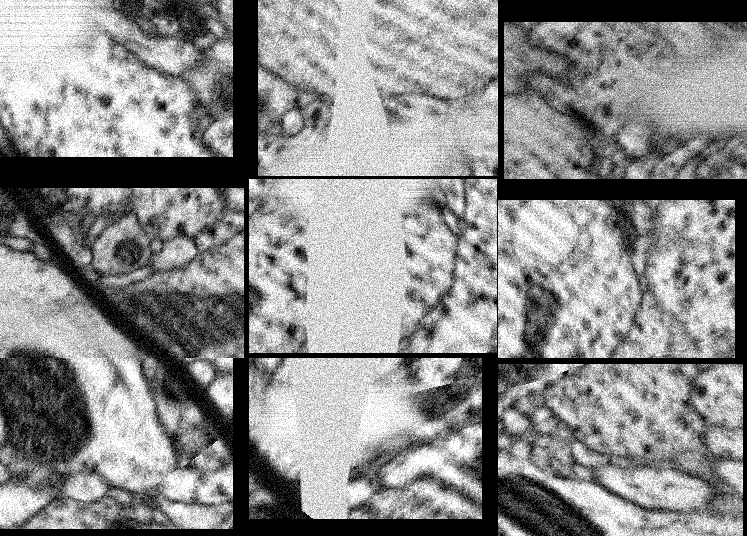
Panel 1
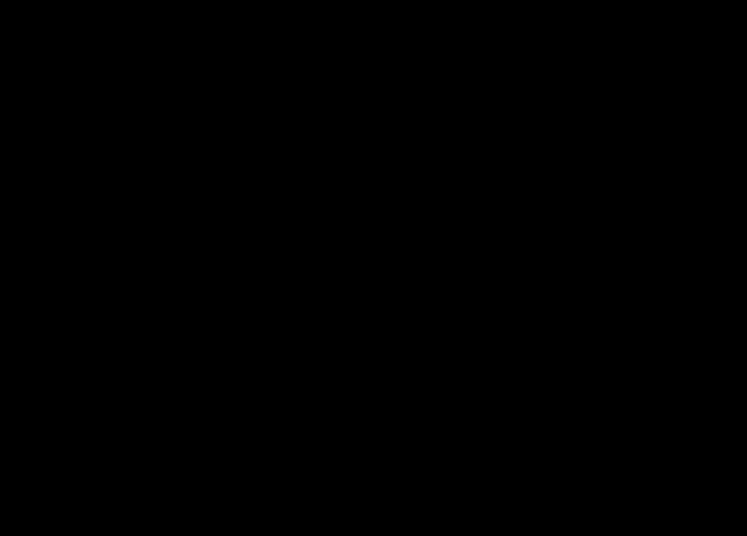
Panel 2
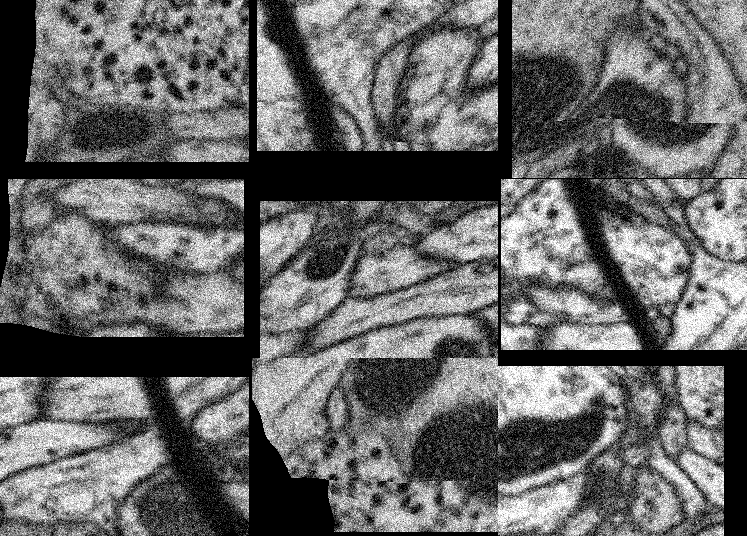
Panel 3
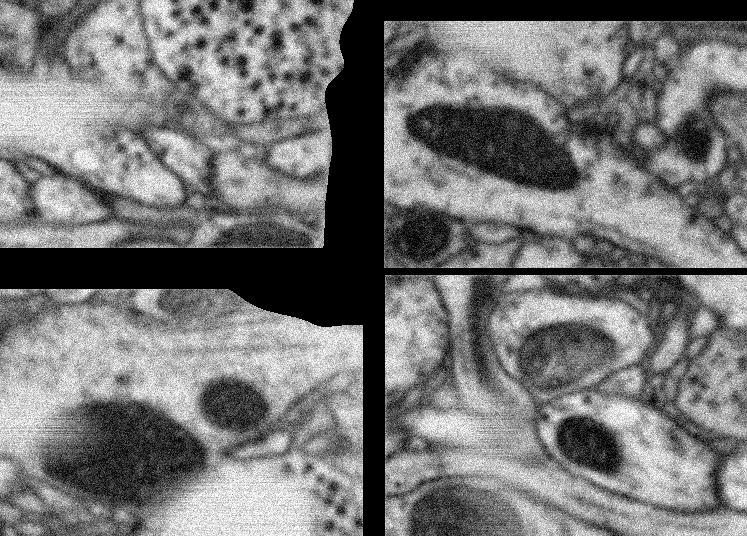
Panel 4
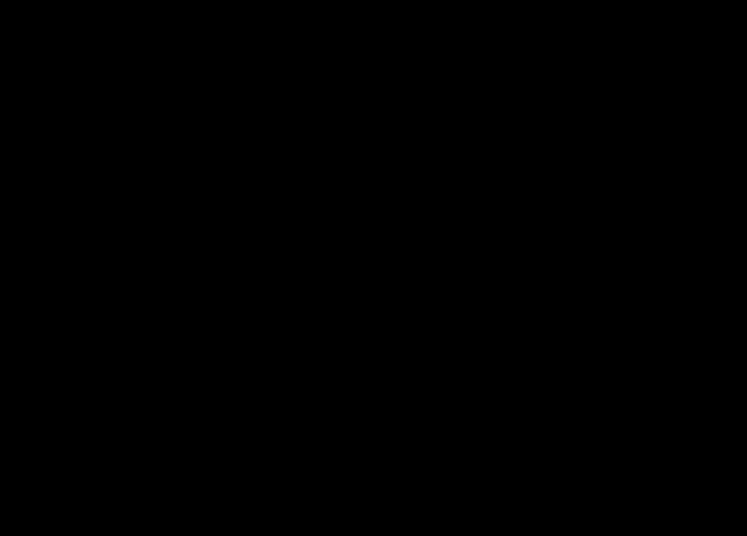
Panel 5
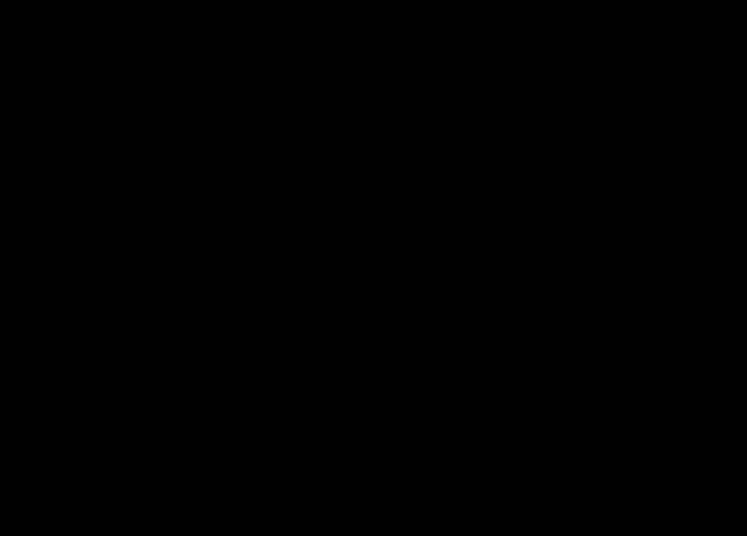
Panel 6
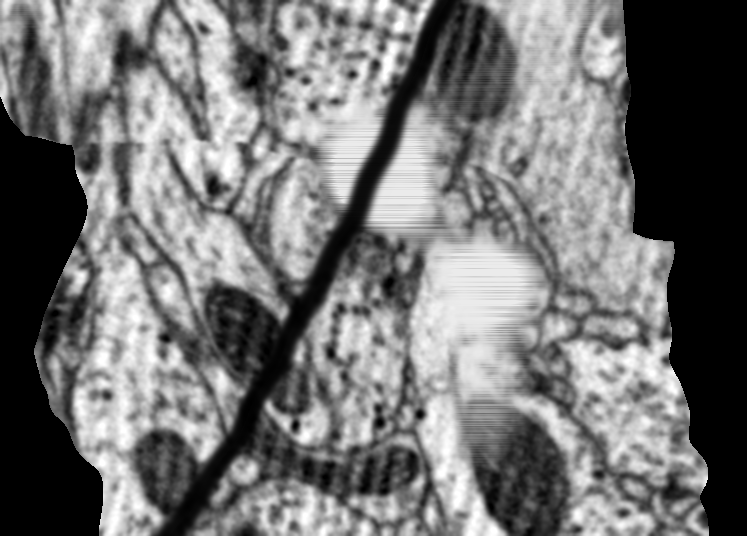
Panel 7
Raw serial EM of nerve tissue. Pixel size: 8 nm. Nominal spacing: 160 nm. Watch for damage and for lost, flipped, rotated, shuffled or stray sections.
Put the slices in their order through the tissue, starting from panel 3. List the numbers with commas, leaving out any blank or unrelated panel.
3, 4, 7, 1

